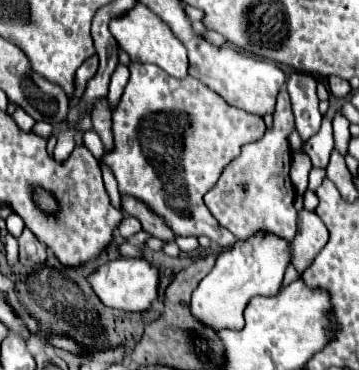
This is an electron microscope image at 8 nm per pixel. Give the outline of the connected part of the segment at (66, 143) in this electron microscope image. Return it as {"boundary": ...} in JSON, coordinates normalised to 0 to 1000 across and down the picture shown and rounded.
{"boundary":[[[170,354],[170,365],[159,365],[159,392],[148,403],[148,430],[159,441],[175,441],[198,419],[203,403],[209,403],[209,386],[203,386],[198,354],[192,359],[187,354]]]}

